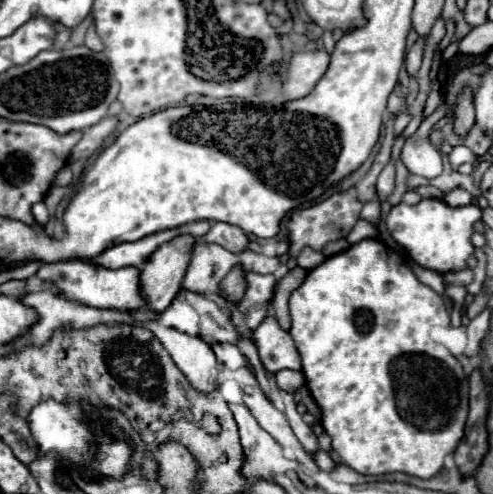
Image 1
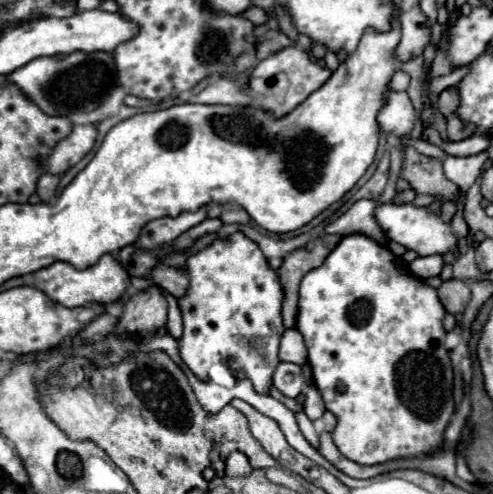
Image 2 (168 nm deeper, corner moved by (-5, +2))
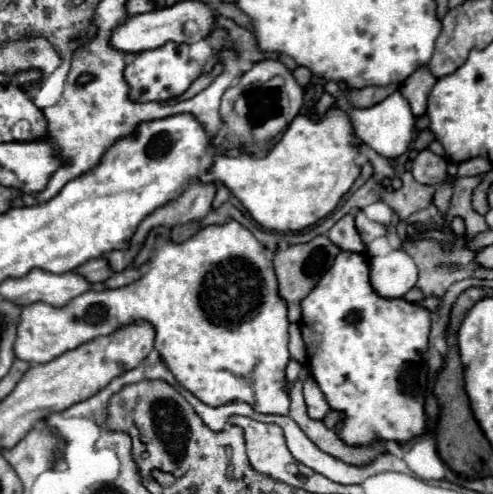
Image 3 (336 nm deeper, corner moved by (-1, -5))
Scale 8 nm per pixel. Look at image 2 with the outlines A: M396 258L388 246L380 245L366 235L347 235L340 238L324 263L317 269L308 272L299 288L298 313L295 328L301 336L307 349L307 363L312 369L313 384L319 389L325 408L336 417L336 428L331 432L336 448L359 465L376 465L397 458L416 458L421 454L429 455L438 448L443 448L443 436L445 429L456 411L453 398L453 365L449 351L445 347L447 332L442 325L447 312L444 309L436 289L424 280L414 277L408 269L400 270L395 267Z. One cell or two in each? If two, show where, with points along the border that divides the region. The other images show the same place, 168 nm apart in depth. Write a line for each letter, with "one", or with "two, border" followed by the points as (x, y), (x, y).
A: one

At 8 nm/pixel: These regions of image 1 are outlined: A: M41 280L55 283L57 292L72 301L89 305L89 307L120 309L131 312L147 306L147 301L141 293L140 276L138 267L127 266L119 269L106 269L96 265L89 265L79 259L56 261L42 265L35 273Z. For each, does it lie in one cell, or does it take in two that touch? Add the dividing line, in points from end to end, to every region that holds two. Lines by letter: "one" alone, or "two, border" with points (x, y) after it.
A: one

